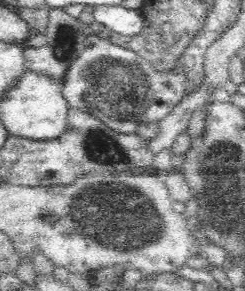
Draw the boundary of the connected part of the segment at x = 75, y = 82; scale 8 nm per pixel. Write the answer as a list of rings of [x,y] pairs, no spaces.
[[[96,35],[86,36],[85,45],[61,87],[70,107],[90,111],[112,130],[128,134],[140,125],[164,118],[182,100],[185,94],[182,69],[156,71],[134,51]]]

